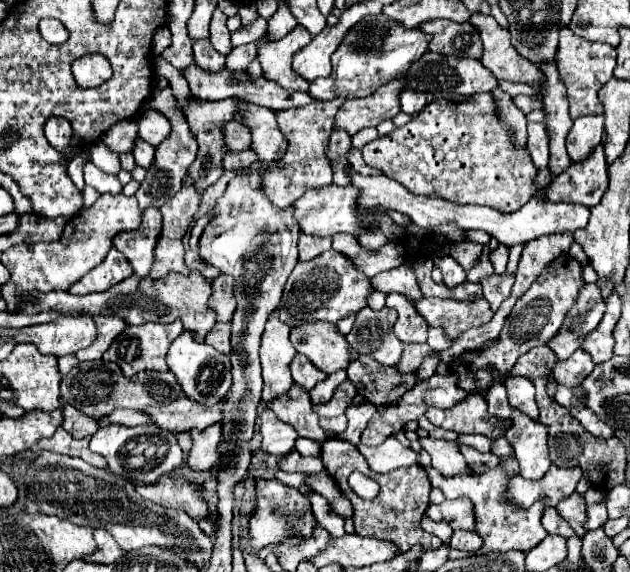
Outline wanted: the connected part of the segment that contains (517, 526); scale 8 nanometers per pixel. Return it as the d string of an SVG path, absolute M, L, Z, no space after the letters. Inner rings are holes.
M508 458L508 460L504 460L504 464L500 468L488 470L488 472L484 472L480 476L476 476L474 472L464 472L464 474L458 474L454 478L444 478L434 468L428 468L430 484L436 486L436 488L440 488L446 498L454 500L454 498L466 496L466 498L470 498L474 502L476 534L484 540L482 548L478 552L474 552L474 556L478 556L478 554L490 554L490 552L508 552L508 550L528 552L534 546L538 546L538 542L542 542L546 538L546 530L540 524L542 512L544 512L544 504L542 502L536 502L528 510L518 510L518 508L514 508L514 506L510 506L510 504L506 504L502 500L506 484L516 474L518 474L518 462L516 462L516 458Z

